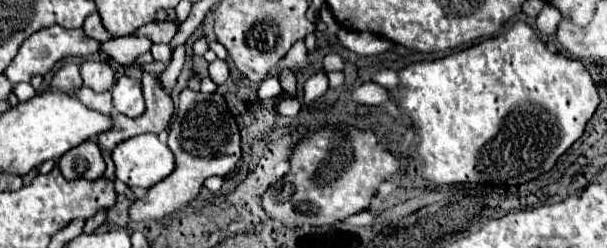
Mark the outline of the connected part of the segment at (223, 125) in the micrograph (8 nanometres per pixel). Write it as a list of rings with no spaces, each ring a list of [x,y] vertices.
[[[188,87],[182,89],[182,93],[178,95],[178,109],[174,121],[170,123],[168,147],[176,157],[176,169],[172,175],[162,179],[162,183],[150,187],[146,197],[132,203],[130,207],[132,221],[162,219],[172,215],[174,211],[196,199],[202,183],[208,177],[212,175],[228,177],[236,169],[242,155],[240,129],[224,95],[218,91],[202,93],[202,91],[192,91]]]

